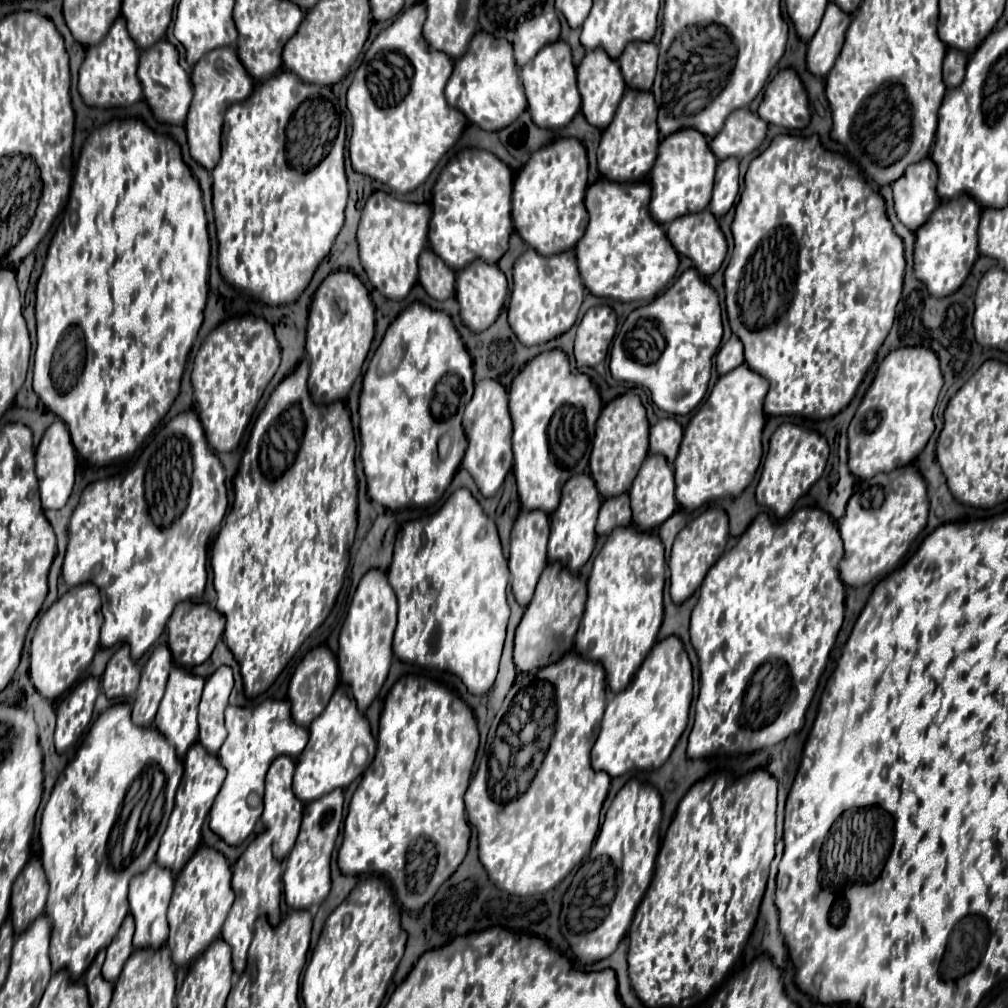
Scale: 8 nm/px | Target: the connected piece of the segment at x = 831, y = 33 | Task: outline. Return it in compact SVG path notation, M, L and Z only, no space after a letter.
M830 3L826 7L820 29L808 43L806 65L814 77L824 79L834 67L834 61L844 45L844 35L848 25L850 25L850 15L844 13L838 5Z

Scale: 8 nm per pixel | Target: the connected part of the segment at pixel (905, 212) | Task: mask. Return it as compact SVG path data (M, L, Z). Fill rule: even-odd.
M932 159L910 165L906 173L892 183L896 217L910 231L920 229L938 207L936 183L938 171Z

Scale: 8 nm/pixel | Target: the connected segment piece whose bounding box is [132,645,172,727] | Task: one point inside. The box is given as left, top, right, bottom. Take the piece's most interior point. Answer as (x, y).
(155, 673)

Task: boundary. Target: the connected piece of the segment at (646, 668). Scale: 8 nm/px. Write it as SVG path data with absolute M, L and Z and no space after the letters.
M668 637L652 647L652 651L648 653L644 663L632 677L632 683L608 703L602 725L600 725L598 739L592 747L594 771L606 771L610 777L620 777L634 767L638 769L662 767L688 725L690 703L692 703L692 665L684 651L682 641L678 637Z

